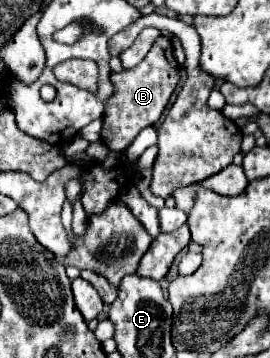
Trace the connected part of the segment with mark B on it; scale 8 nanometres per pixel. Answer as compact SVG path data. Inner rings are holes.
M158 37L154 41L152 49L148 51L148 55L142 59L142 63L138 63L134 69L128 69L126 73L124 71L112 73L110 81L114 85L114 93L104 103L102 141L108 145L110 151L122 153L144 127L154 125L160 119L172 91L176 89L176 85L180 81L180 71L178 71L178 63L172 55L170 39Z

